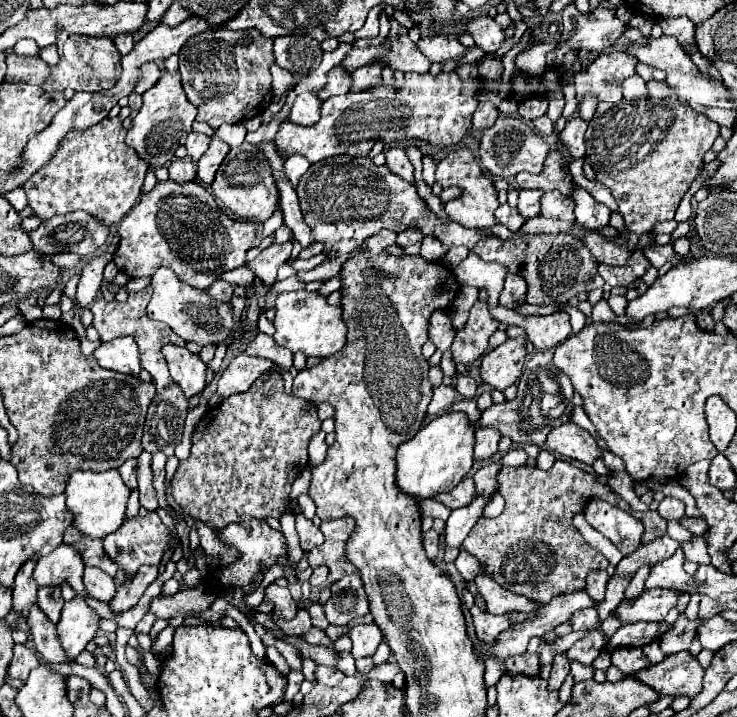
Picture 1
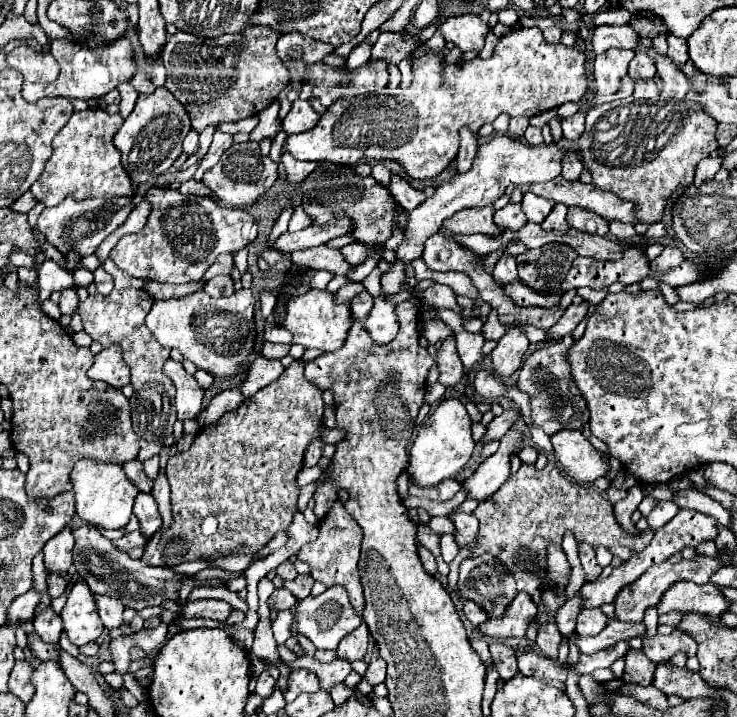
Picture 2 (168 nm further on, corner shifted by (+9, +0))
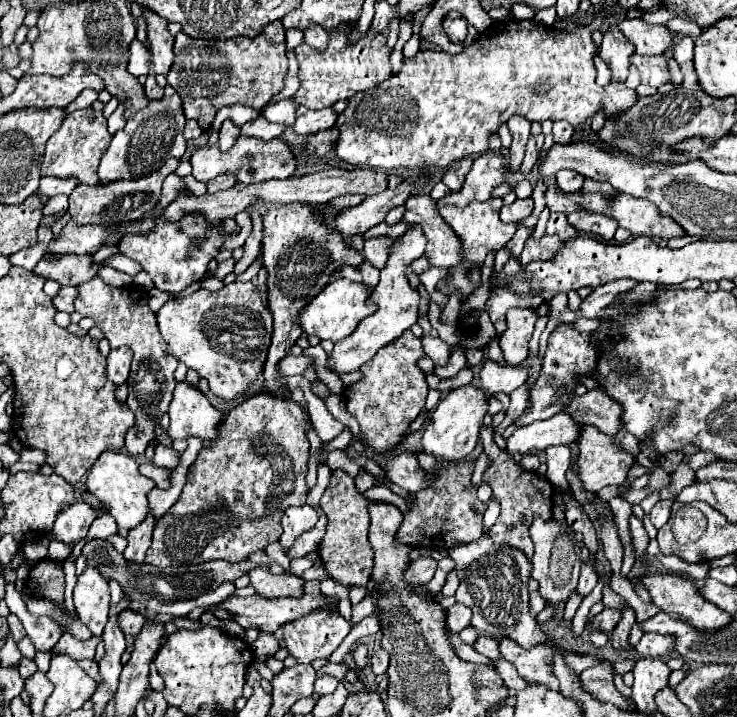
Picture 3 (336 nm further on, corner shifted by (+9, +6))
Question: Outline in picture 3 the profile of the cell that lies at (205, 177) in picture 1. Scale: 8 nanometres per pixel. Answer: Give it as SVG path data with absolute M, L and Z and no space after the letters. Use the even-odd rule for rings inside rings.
M224 122L218 134L220 134L220 142L218 142L218 146L220 146L222 152L226 152L226 150L232 148L232 144L236 142L236 138L240 136L240 128L234 126L232 122Z

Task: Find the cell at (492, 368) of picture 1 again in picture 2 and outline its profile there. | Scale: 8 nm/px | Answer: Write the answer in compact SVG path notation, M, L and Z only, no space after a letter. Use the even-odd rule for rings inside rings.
M510 328L496 344L492 350L492 362L494 362L494 372L502 378L512 376L516 370L522 368L524 354L528 350L530 342L524 334L522 328Z

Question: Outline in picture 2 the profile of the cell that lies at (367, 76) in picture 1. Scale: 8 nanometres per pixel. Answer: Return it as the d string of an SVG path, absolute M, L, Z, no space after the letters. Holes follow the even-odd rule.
M382 32L372 48L372 60L386 60L388 64L398 64L404 58L410 58L424 42L414 36L402 36L396 32Z

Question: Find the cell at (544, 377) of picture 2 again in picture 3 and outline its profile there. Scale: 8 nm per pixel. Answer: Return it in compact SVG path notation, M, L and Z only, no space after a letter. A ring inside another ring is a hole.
M590 390L590 394L584 396L574 394L564 410L574 422L596 426L602 434L612 436L618 432L618 414L622 414L622 410L618 410L618 402L610 402L602 390Z

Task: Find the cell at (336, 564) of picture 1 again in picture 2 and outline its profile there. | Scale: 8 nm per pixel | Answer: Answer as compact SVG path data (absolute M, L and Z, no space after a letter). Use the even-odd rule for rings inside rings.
M336 502L320 522L320 536L298 552L298 560L306 562L312 568L312 578L316 582L322 582L326 588L330 586L346 588L350 602L354 604L354 610L358 612L358 616L362 616L362 610L366 606L362 584L360 584L360 572L358 572L360 542L362 542L362 528L358 528L356 520L346 512L344 504Z

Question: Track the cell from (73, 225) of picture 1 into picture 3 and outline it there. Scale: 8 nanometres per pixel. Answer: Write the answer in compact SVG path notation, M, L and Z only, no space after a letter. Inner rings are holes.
M170 158L160 170L156 170L154 174L150 174L146 178L116 180L116 182L98 184L98 186L76 186L72 190L72 194L68 196L68 200L70 200L68 214L72 216L74 222L96 224L96 226L102 226L102 228L112 228L114 224L140 218L144 212L154 208L154 204L160 198L160 188L162 188L164 178L168 174L172 174L178 168L178 164L180 164L178 158Z

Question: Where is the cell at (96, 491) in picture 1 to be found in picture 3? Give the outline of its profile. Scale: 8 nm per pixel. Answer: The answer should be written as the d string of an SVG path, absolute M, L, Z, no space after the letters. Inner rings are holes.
M106 450L104 454L100 454L94 464L88 470L88 478L86 478L86 492L96 496L100 504L106 506L108 514L114 516L114 520L118 522L120 528L134 528L136 524L140 524L148 512L148 500L146 494L154 488L154 482L150 482L150 478L142 476L138 472L138 464L132 456L124 454L124 452L114 452L114 450Z

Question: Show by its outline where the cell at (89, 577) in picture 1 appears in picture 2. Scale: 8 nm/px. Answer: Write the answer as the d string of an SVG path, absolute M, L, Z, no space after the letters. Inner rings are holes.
M96 594L96 602L98 602L98 614L108 630L120 628L124 624L124 616L122 616L124 604L118 598Z

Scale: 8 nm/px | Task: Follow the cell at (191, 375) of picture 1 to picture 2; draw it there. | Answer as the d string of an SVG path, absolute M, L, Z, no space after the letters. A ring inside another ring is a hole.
M168 360L164 364L164 374L172 378L176 386L176 410L178 420L196 420L204 410L204 390L198 386L194 376L190 376L180 362Z

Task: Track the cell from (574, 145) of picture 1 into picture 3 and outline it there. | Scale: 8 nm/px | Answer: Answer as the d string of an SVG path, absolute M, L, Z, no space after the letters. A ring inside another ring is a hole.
M560 170L556 174L556 180L558 180L558 186L566 192L574 192L574 190L580 190L582 184L584 184L584 176L574 172L574 170Z

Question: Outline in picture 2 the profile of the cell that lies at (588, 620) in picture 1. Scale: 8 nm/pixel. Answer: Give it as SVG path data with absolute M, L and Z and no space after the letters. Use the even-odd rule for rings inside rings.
M600 608L582 610L578 616L576 632L580 636L596 636L598 632L602 632L602 628L606 628L606 624L608 624L608 618Z

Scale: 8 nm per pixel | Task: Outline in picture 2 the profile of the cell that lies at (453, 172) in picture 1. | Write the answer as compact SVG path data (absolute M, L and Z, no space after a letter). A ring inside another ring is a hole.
M486 206L486 208L470 208L470 210L460 210L456 212L452 218L446 220L446 224L442 224L446 230L450 230L452 234L486 234L486 236L500 236L504 230L500 230L494 220L494 206Z

